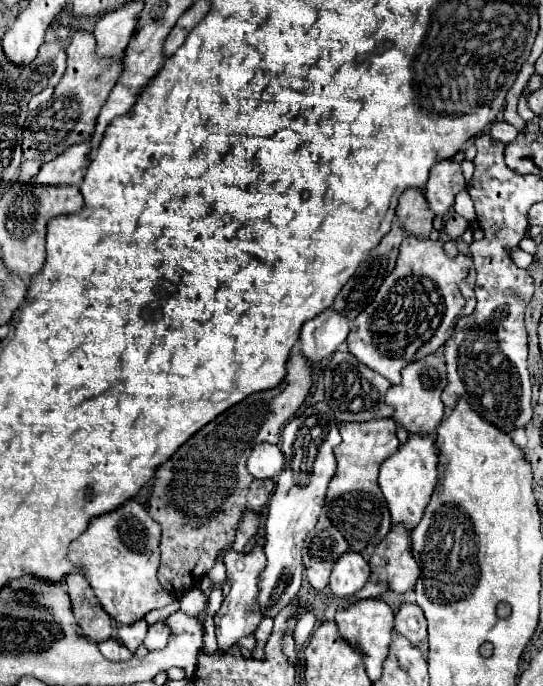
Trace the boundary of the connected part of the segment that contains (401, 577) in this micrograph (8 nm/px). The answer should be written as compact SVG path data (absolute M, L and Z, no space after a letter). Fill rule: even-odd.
M391 529L387 537L375 547L369 567L377 583L385 583L391 593L405 595L413 589L419 567L411 557L411 541L405 529Z

